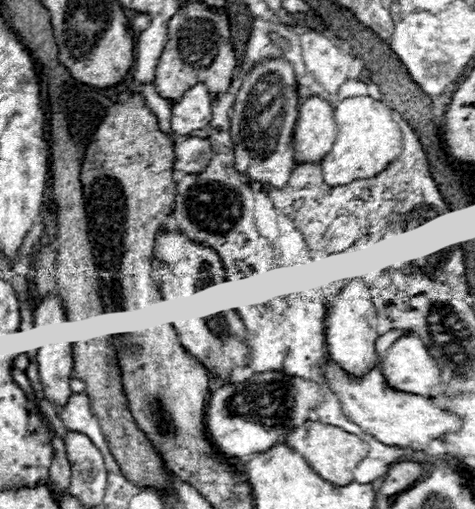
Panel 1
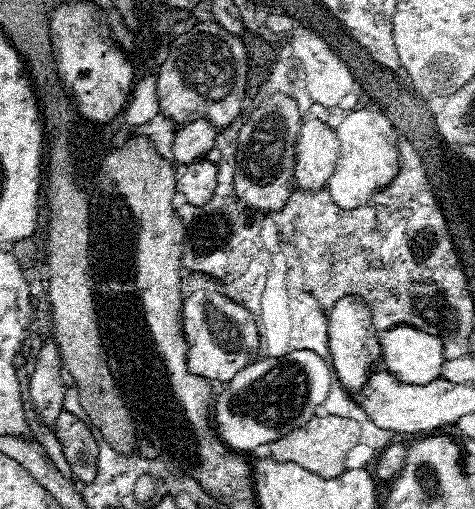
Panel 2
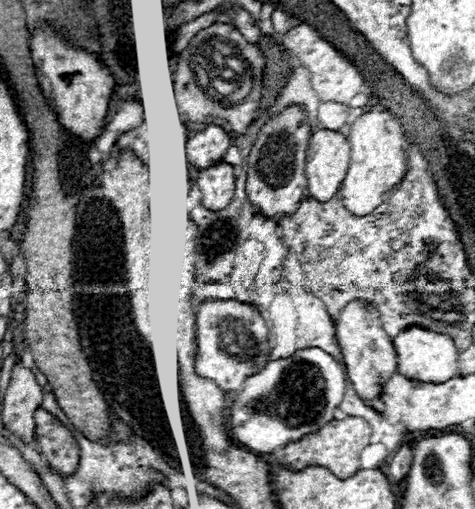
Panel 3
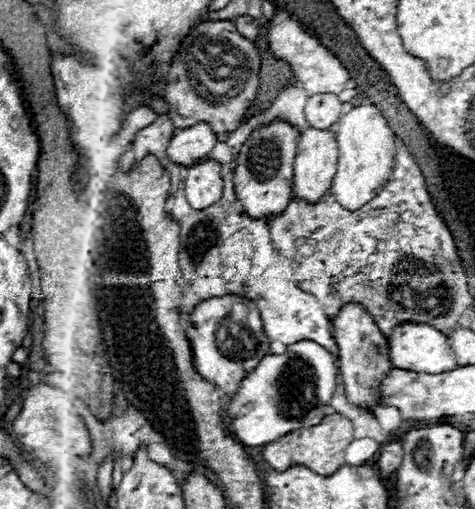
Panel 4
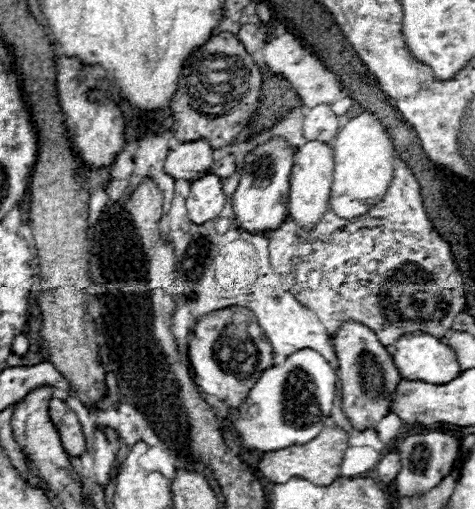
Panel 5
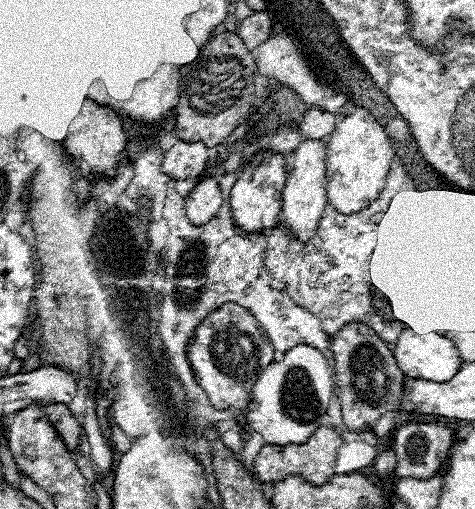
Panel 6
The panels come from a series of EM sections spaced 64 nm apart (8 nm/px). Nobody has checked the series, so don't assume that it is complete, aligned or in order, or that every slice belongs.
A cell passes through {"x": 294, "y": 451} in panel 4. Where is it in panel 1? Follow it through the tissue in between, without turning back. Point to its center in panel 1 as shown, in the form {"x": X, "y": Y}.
{"x": 331, "y": 452}

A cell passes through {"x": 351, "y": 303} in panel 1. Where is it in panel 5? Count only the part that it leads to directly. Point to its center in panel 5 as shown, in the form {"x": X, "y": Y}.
{"x": 369, "y": 379}

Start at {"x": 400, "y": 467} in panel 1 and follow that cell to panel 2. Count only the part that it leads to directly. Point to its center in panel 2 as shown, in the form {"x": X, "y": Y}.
{"x": 391, "y": 462}

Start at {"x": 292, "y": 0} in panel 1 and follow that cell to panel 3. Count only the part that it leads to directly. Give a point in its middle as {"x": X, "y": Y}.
{"x": 281, "y": 21}

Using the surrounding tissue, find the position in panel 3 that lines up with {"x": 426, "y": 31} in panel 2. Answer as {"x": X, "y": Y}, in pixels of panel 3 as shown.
{"x": 440, "y": 30}

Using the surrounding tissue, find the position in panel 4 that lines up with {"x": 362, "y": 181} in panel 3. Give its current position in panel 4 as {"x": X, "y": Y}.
{"x": 353, "y": 174}

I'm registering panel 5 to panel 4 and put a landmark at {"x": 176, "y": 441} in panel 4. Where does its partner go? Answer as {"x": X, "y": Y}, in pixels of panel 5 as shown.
{"x": 174, "y": 449}

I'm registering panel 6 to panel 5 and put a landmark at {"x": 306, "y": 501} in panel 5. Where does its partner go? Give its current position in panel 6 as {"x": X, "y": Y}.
{"x": 303, "y": 495}

